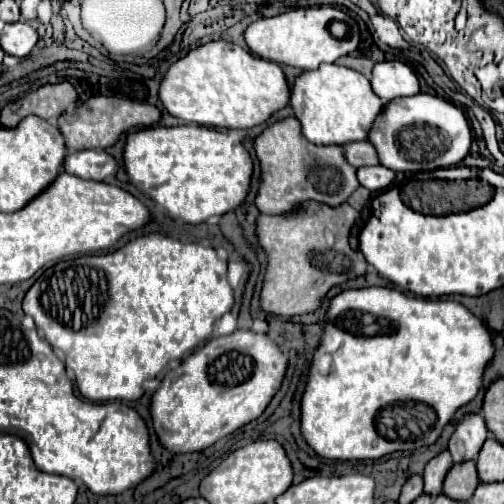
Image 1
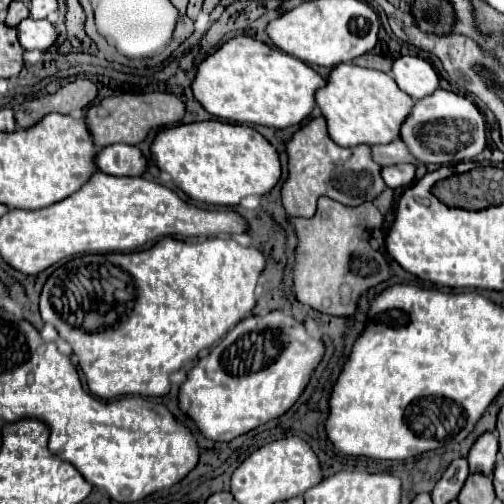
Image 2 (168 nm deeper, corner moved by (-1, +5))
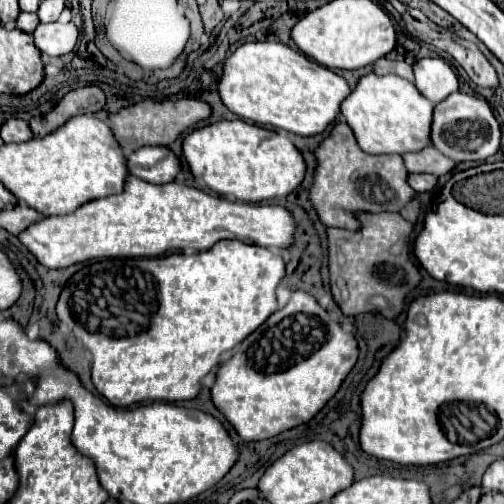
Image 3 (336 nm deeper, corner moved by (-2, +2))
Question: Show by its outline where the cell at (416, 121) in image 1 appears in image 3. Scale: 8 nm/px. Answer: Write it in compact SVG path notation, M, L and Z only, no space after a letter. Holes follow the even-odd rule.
M457 91L451 93L445 101L437 103L433 113L431 143L435 149L439 149L441 153L455 161L483 161L499 151L501 125L485 99Z

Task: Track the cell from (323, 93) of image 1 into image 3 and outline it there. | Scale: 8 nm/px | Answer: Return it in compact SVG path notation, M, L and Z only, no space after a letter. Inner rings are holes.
M369 73L359 79L353 93L341 103L341 113L345 121L351 125L359 147L371 155L387 155L387 153L415 153L423 147L431 145L431 121L433 121L433 103L423 97L415 85L399 75L375 75Z

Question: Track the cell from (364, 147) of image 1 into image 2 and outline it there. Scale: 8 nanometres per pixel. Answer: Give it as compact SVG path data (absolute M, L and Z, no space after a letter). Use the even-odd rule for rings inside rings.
M402 140L398 142L388 142L388 144L378 144L378 146L370 146L372 154L374 154L374 162L380 162L380 166L386 164L400 164L400 162L414 162L414 158L408 154L406 146L402 144Z

